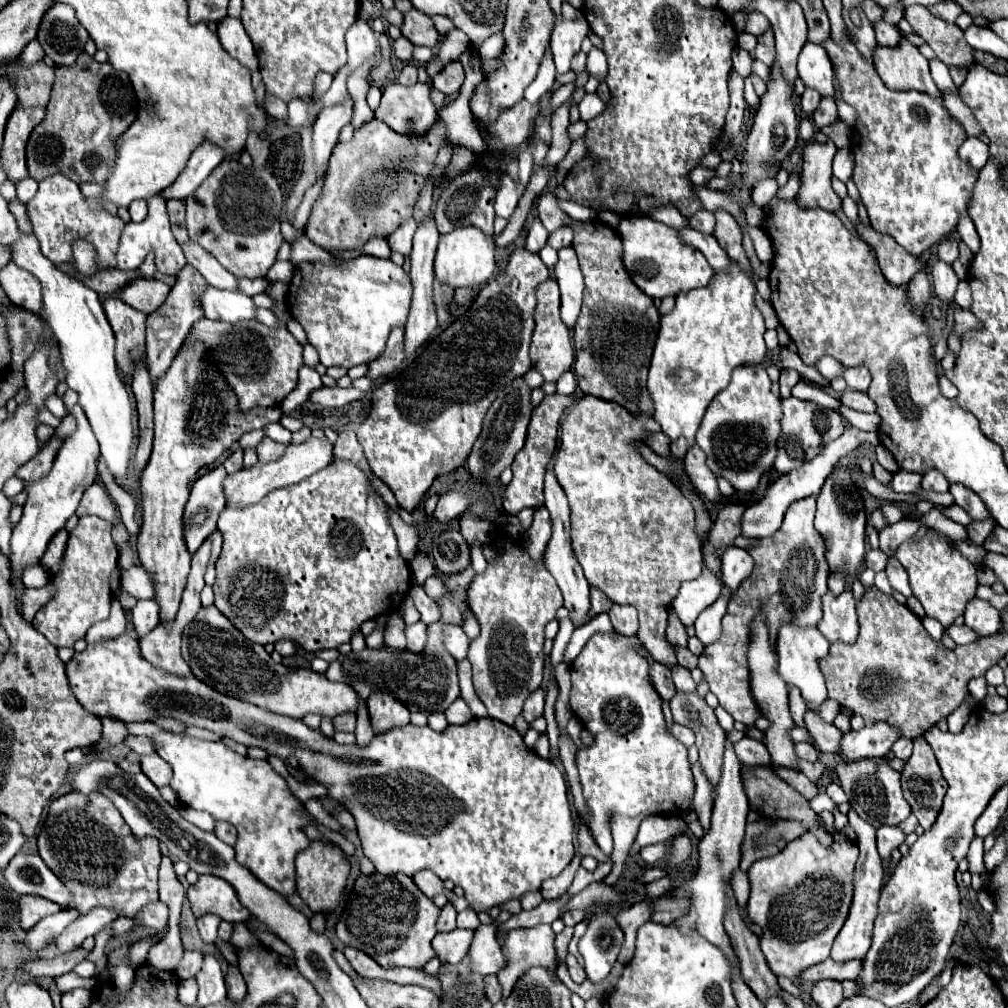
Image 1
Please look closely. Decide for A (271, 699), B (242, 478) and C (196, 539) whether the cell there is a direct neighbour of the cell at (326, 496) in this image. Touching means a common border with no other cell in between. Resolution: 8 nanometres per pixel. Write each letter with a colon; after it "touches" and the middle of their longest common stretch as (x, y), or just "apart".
A: touches (237, 628)
B: touches (281, 487)
C: touches (218, 516)

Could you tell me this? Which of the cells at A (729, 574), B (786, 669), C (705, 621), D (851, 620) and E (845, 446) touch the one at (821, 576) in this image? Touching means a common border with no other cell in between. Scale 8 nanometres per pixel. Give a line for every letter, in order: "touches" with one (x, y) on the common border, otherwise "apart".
A: touches (751, 571)
B: touches (794, 627)
C: touches (721, 620)
D: touches (821, 609)
E: touches (784, 514)

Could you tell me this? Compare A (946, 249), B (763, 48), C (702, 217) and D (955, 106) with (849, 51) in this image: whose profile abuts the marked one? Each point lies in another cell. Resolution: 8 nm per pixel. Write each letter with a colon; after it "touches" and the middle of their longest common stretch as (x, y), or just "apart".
A: touches (944, 238)
B: apart
C: apart
D: touches (953, 117)

